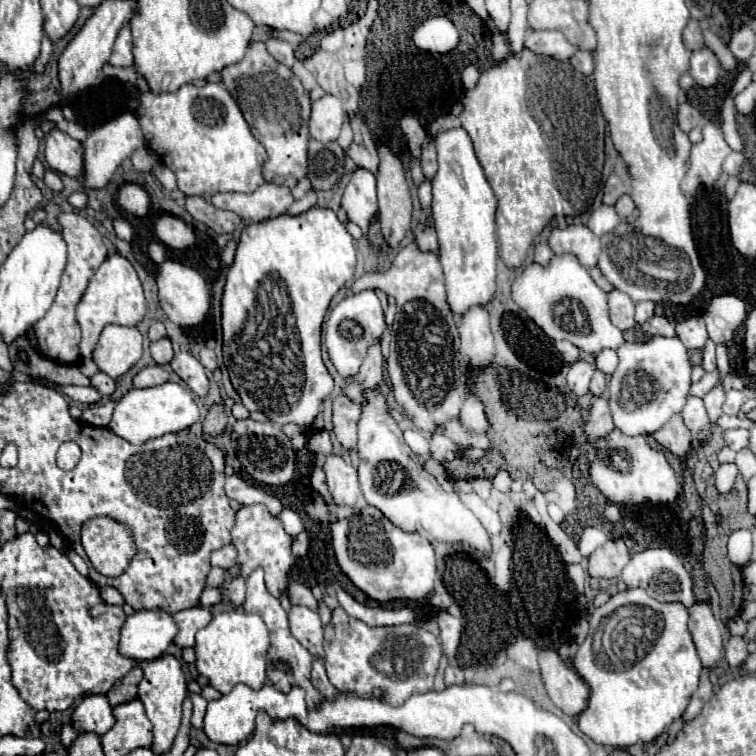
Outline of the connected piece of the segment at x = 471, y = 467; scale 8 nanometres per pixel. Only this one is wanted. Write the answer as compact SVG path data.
M463 458L447 462L445 468L451 474L451 478L465 478L465 480L475 478L475 464L467 464Z

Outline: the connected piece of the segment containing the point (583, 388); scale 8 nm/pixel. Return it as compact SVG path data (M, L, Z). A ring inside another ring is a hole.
M583 360L570 365L566 380L571 392L577 398L589 394L589 382L591 382L593 372L595 372L595 366L589 362L583 362Z

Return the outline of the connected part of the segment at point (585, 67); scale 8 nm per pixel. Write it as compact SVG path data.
M577 50L571 58L569 58L569 64L577 70L577 72L581 72L581 74L591 74L593 72L593 54L591 52L585 52L585 50Z

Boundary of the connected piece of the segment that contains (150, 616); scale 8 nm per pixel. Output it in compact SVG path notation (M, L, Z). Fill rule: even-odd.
M139 610L121 628L119 654L135 662L159 658L177 634L173 616L163 610Z

